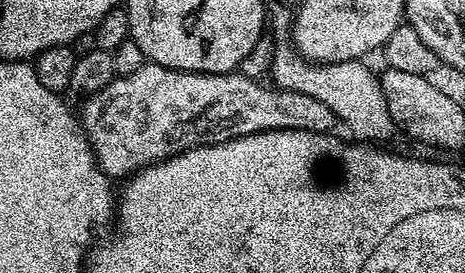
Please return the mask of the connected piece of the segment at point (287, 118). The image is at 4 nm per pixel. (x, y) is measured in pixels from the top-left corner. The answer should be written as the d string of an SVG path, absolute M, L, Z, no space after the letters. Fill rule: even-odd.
M146 63L134 75L125 77L117 75L102 91L91 94L84 105L84 110L79 110L78 117L82 122L83 132L86 134L88 143L96 155L96 164L108 174L109 178L127 178L138 169L143 169L145 165L155 165L157 161L165 160L169 157L176 157L179 153L185 153L187 149L194 149L197 145L210 145L217 141L226 141L233 137L245 137L251 133L265 133L267 129L297 129L298 131L310 131L311 133L327 133L329 135L337 132L336 128L342 125L340 116L332 111L322 99L314 99L314 95L306 95L297 89L282 89L271 87L267 89L260 81L255 81L252 77L247 77L244 71L233 71L231 73L188 73L185 69L168 69L164 65L154 65Z

